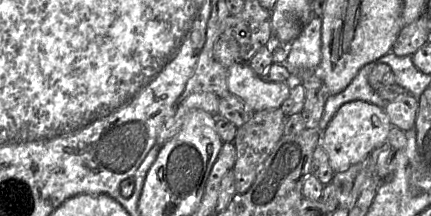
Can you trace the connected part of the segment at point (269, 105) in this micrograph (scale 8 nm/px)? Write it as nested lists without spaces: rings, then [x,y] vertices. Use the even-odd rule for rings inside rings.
[[[238,62],[228,69],[229,93],[241,99],[253,112],[280,108],[291,87],[287,82],[265,82],[248,63]]]

